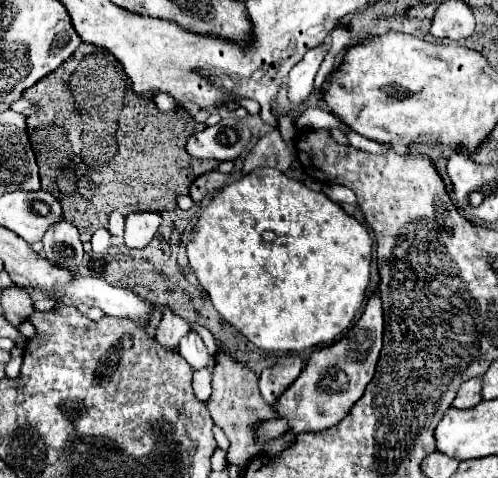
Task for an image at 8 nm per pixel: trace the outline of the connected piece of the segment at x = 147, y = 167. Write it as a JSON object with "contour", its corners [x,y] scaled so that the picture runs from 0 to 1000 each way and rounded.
{"contour":[[[165,92],[157,96],[157,109],[149,109],[120,142],[112,142],[108,151],[100,151],[88,167],[76,167],[64,184],[52,188],[48,197],[48,209],[60,209],[72,226],[76,226],[76,238],[64,238],[56,243],[56,280],[60,280],[60,301],[72,318],[72,343],[80,351],[80,377],[84,377],[84,397],[100,402],[104,410],[112,410],[112,418],[120,423],[124,431],[124,452],[129,460],[137,460],[141,469],[149,469],[161,485],[161,502],[165,506],[181,506],[185,498],[185,485],[193,477],[213,477],[217,473],[217,452],[221,444],[237,439],[237,444],[325,444],[325,439],[349,439],[353,435],[353,410],[357,406],[378,406],[378,393],[386,385],[386,377],[410,360],[422,360],[422,356],[434,356],[438,351],[438,339],[434,335],[386,335],[386,326],[378,326],[378,318],[369,318],[369,297],[378,293],[378,285],[386,285],[390,276],[406,272],[410,259],[398,259],[373,230],[365,226],[353,226],[345,234],[321,234],[305,209],[305,197],[273,197],[265,192],[261,184],[261,167],[257,159],[249,155],[241,130],[221,117],[217,105],[209,100],[193,100],[193,96],[181,96],[181,92]]]}

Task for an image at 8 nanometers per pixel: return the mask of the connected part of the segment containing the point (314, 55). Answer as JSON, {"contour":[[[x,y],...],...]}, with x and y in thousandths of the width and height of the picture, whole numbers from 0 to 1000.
{"contour":[[[647,88],[635,100],[618,105],[610,113],[610,121],[586,142],[582,159],[578,159],[578,209],[598,222],[606,218],[622,197],[627,197],[627,176],[631,176],[631,159],[659,109],[663,92]]]}

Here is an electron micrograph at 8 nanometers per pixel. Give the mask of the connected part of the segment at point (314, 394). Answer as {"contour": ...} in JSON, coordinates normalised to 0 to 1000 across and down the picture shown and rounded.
{"contour":[[[747,615],[723,669],[703,686],[699,699],[691,699],[675,720],[627,736],[622,753],[610,766],[610,778],[578,812],[578,820],[570,820],[570,828],[550,845],[554,862],[578,874],[582,904],[602,908],[651,900],[659,891],[679,887],[703,862],[707,845],[731,824],[735,803],[751,787],[751,770],[767,728],[767,686],[771,686],[767,632],[755,615]]]}

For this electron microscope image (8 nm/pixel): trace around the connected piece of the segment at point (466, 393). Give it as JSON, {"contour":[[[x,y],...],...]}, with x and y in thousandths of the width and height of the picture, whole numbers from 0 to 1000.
{"contour":[[[944,791],[944,795],[936,795],[936,799],[924,808],[924,816],[920,816],[908,849],[912,849],[912,854],[928,854],[928,858],[956,849],[956,845],[968,837],[964,816],[968,816],[968,795],[964,795],[964,791]]]}

